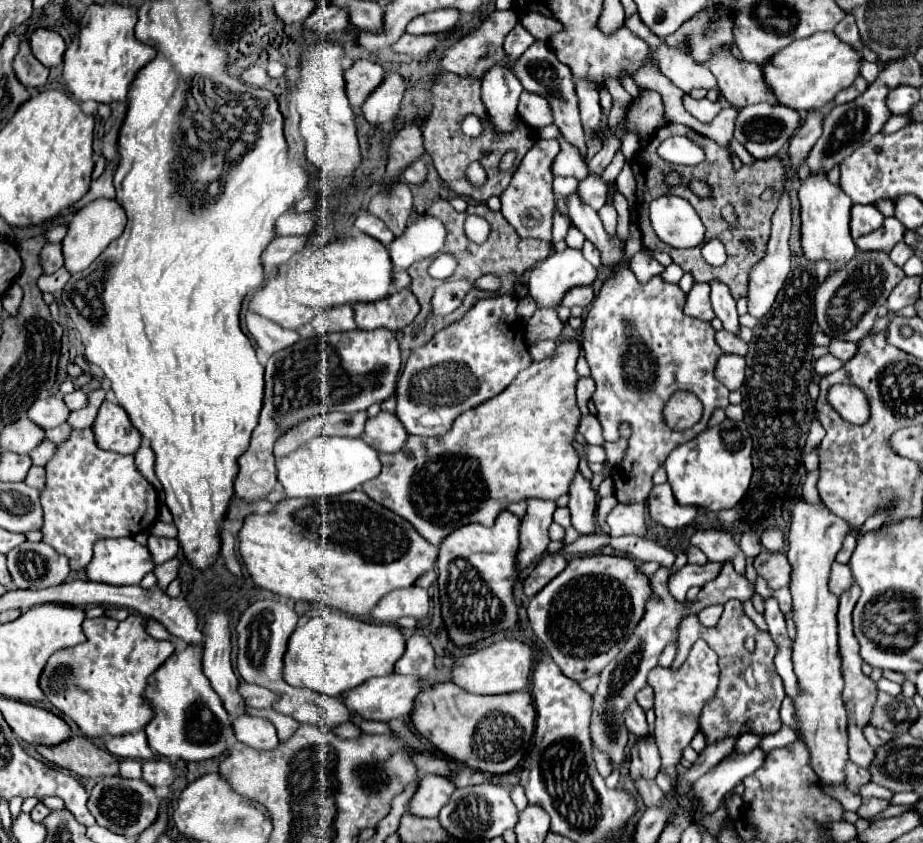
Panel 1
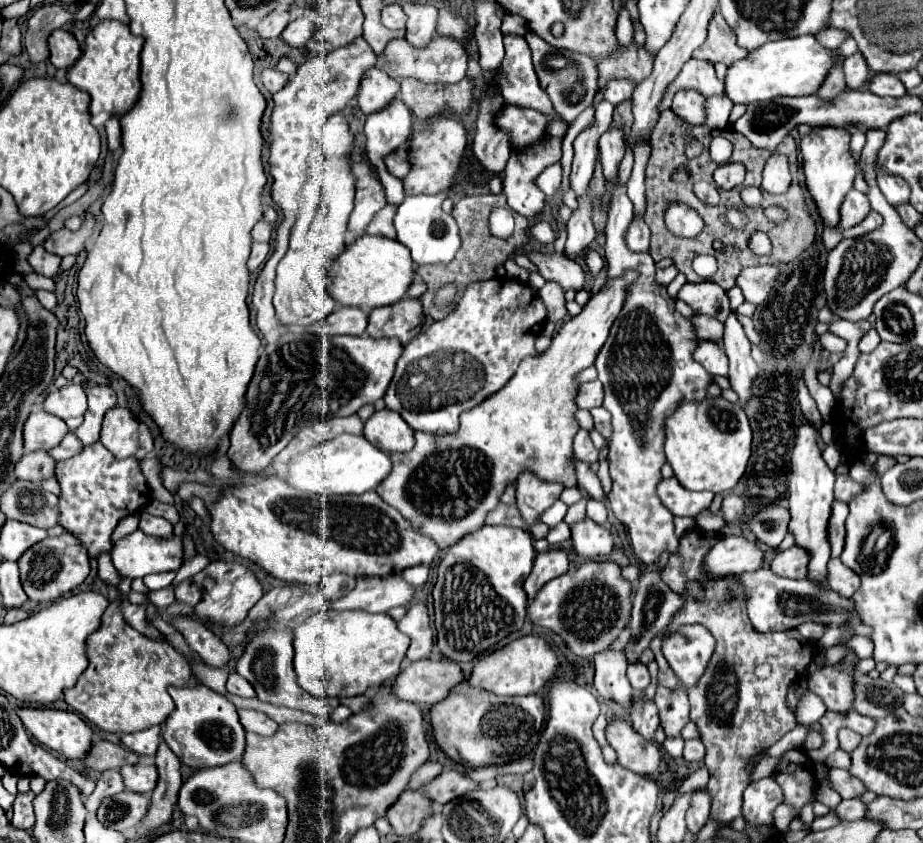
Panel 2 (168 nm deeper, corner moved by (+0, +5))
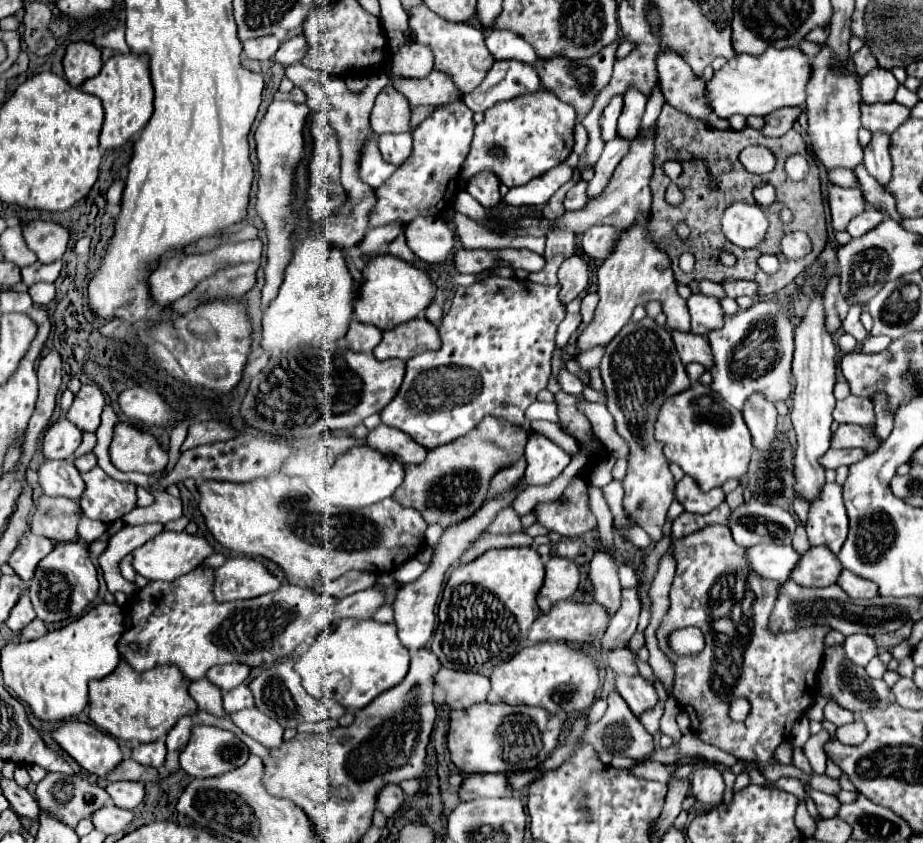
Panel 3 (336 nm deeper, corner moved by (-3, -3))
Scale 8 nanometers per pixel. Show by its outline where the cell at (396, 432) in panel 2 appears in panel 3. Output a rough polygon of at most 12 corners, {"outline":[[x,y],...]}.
{"outline":[[379,424],[365,444],[401,464],[421,464],[425,448]]}

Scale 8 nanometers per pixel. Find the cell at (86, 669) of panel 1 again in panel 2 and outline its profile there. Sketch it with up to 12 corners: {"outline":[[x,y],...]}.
{"outline":[[110,602],[64,700],[104,732],[160,726],[186,656]]}

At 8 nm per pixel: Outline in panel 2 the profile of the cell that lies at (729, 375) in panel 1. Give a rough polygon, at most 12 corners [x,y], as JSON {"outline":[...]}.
{"outline":[[700,340],[694,360],[704,370],[728,374],[728,358],[718,342]]}

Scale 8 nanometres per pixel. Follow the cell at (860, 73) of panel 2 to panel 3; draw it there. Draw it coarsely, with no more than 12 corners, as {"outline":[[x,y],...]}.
{"outline":[[863,46],[855,56],[855,74],[865,76],[877,66],[871,50]]}

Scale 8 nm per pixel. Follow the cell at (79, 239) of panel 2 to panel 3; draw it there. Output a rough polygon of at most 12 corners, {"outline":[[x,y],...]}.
{"outline":[[37,220],[23,238],[43,264],[65,254],[69,232]]}

